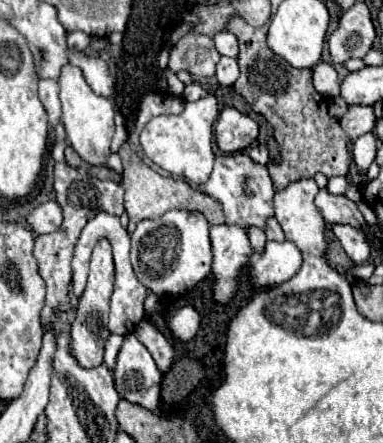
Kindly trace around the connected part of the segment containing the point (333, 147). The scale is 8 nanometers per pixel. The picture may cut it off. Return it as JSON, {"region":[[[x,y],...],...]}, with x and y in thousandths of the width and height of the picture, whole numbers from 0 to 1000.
{"region":[[[608,38],[598,47],[598,70],[624,88],[624,156],[629,174],[608,192],[624,214],[655,233],[661,251],[697,264],[713,278],[734,278],[734,264],[723,260],[718,242],[728,233],[760,233],[755,251],[744,251],[744,287],[718,291],[718,318],[734,336],[734,363],[728,368],[697,368],[702,395],[713,404],[713,427],[739,427],[755,413],[817,400],[822,391],[843,391],[849,400],[869,395],[906,395],[916,372],[911,350],[911,318],[901,300],[890,296],[880,269],[864,269],[854,260],[854,223],[833,214],[812,187],[812,160],[807,156],[770,156],[744,142],[744,133],[723,129],[697,106],[697,56],[687,61],[655,61],[634,43]]]}

